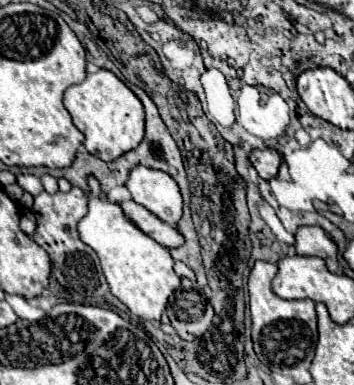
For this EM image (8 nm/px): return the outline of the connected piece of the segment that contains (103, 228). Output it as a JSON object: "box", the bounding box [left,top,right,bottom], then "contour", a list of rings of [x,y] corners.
{"box":[78,177,180,321],"contour":[[[90,177],[88,185],[88,213],[78,223],[80,237],[96,251],[104,277],[110,285],[110,293],[122,301],[132,315],[146,321],[159,321],[168,297],[176,291],[176,287],[180,287],[180,277],[174,273],[170,249],[144,235],[134,223],[128,223],[120,211],[120,205],[102,197],[100,183],[96,183],[96,179]]]}

